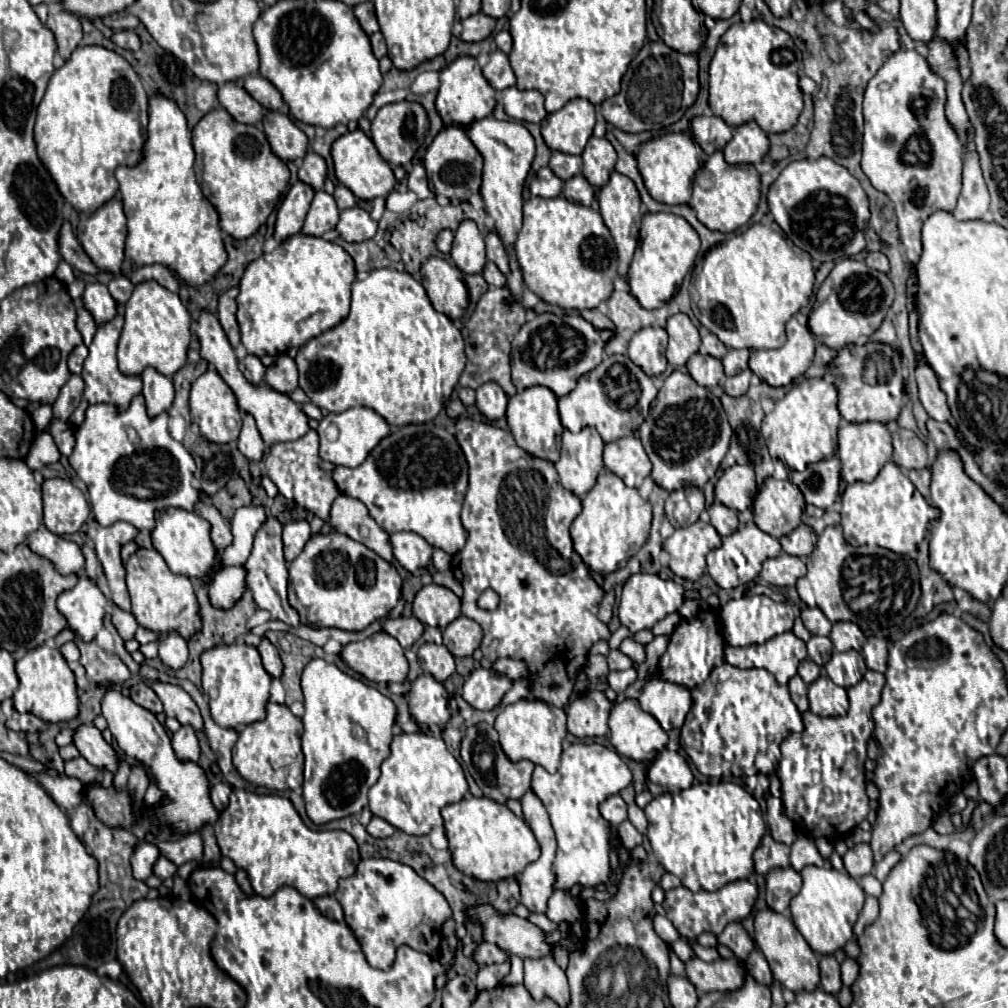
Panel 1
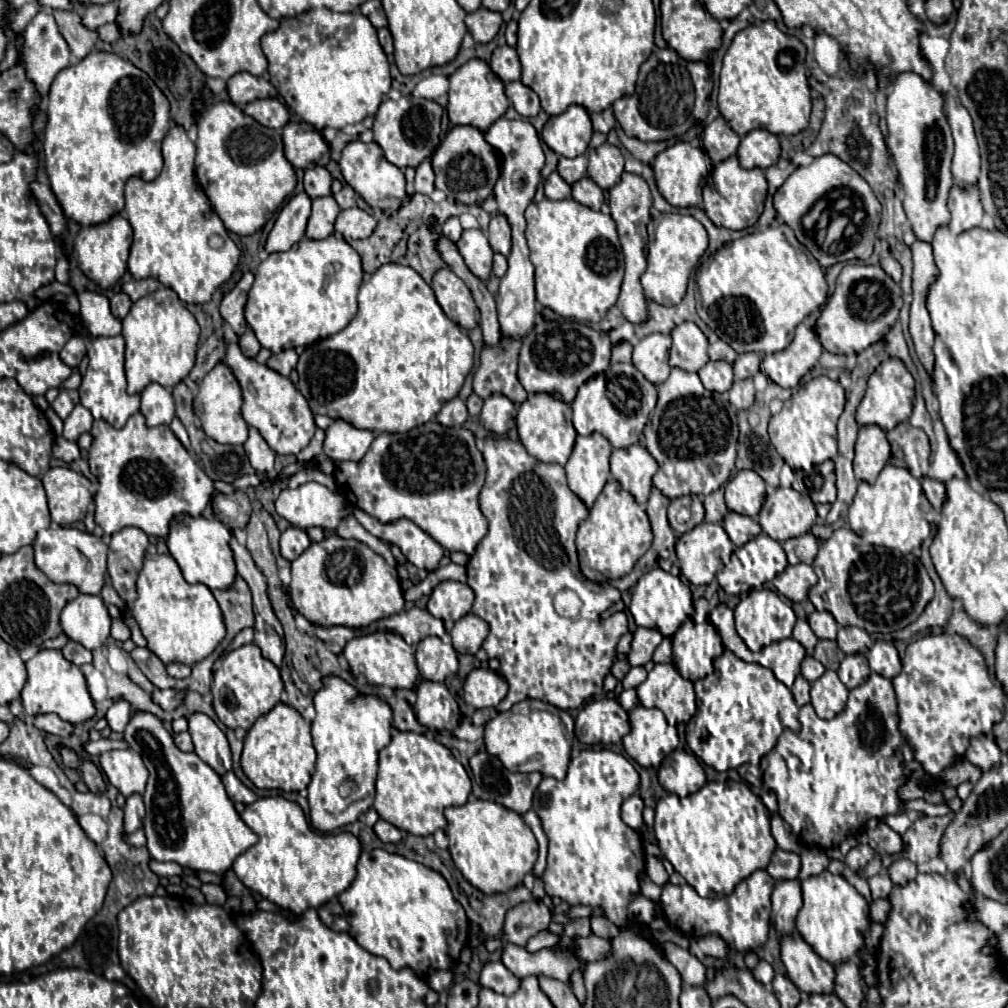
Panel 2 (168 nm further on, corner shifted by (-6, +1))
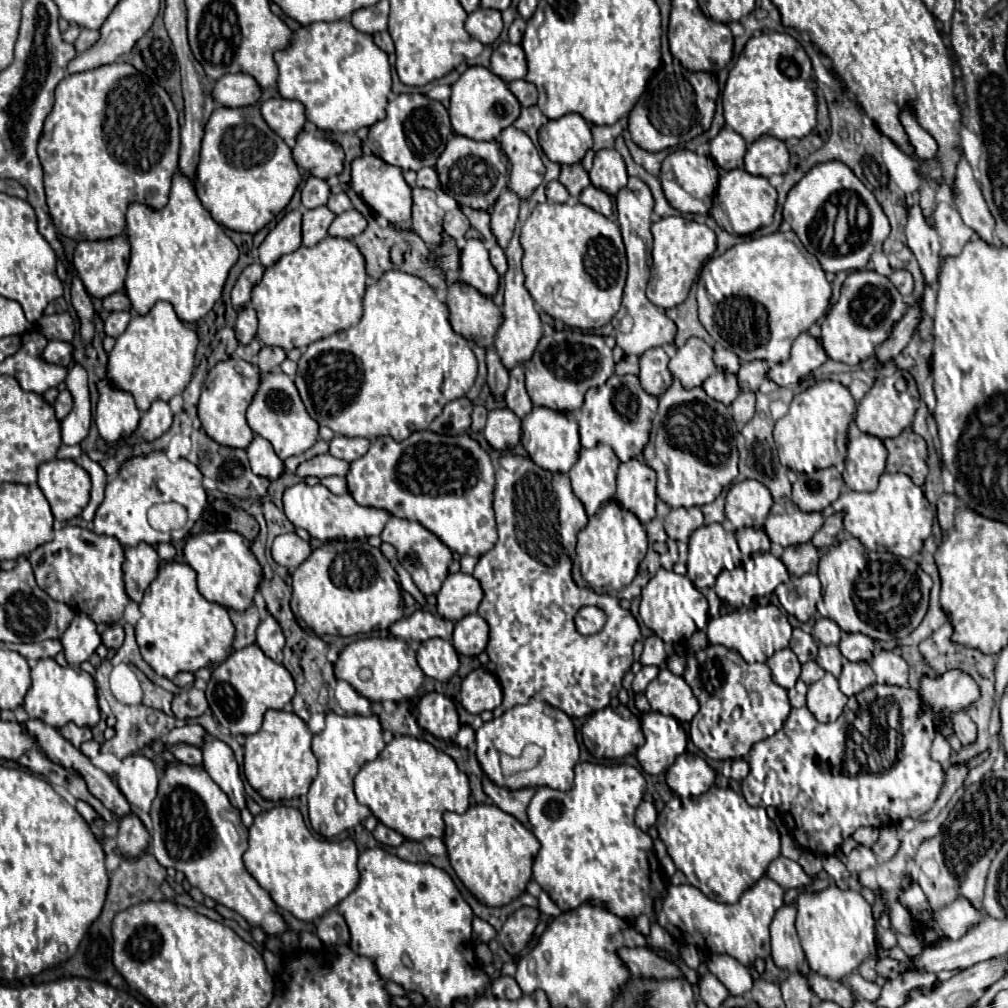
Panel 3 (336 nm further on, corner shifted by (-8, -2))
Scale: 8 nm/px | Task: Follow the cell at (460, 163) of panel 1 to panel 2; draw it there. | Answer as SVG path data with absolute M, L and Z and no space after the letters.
M473 126L451 128L437 152L433 154L431 164L437 176L435 188L443 190L447 196L463 204L481 204L487 196L491 196L493 186L501 174L495 150L485 142L483 132Z

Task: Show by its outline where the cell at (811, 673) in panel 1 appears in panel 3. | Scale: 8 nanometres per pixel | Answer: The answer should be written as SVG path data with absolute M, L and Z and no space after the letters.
M807 661L807 663L801 667L801 679L803 679L807 685L819 681L823 675L825 675L825 671L823 671L815 661Z

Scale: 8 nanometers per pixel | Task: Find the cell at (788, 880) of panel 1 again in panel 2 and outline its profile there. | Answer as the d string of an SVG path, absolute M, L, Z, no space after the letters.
M779 880L771 894L773 912L771 920L779 936L791 934L795 930L795 916L801 906L801 882L795 880Z

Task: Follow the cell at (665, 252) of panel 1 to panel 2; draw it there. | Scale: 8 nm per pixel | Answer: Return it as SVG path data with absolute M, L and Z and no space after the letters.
M661 214L659 218L653 218L649 222L647 232L647 270L641 276L645 298L661 306L675 306L685 296L691 270L707 250L707 230L693 216Z

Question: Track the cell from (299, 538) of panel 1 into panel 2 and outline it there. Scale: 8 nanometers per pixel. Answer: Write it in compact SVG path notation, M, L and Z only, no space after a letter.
M289 526L283 534L281 534L281 556L287 558L289 562L295 560L303 550L307 550L307 546L311 544L309 536L305 530Z

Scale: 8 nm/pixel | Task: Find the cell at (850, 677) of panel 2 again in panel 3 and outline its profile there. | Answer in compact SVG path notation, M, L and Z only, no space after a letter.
M847 661L843 665L843 671L839 675L839 687L847 697L857 695L871 685L875 685L875 673L867 663L853 665L851 661Z

